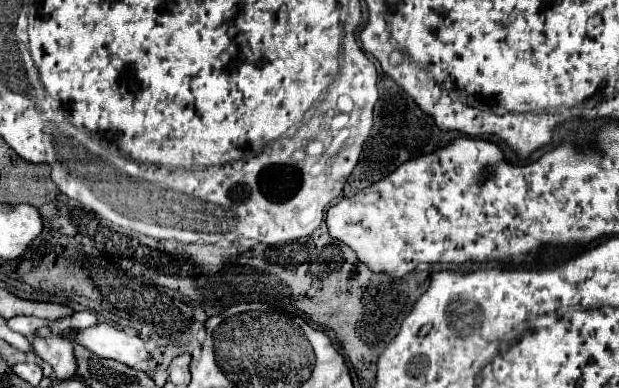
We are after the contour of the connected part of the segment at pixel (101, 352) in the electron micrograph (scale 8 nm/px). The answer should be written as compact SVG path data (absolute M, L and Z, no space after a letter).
M98 323L98 325L76 329L76 331L70 329L70 331L64 331L60 337L86 347L88 351L92 351L102 359L112 359L128 367L134 367L148 359L146 345L138 335L126 333L106 323Z

